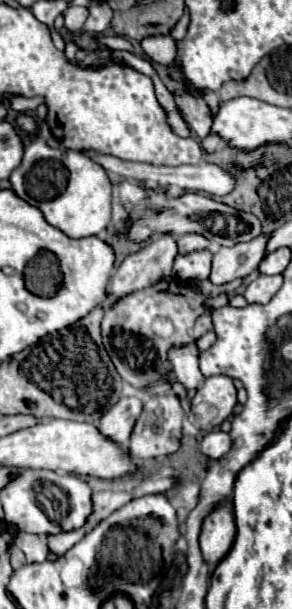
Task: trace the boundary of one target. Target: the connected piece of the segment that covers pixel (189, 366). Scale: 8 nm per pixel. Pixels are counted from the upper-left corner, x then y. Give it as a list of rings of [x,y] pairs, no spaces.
[[[197,341],[189,343],[189,345],[175,345],[169,349],[169,363],[171,369],[169,373],[163,375],[163,381],[167,383],[181,383],[187,391],[197,389],[205,377],[199,371],[199,349],[197,349]]]

